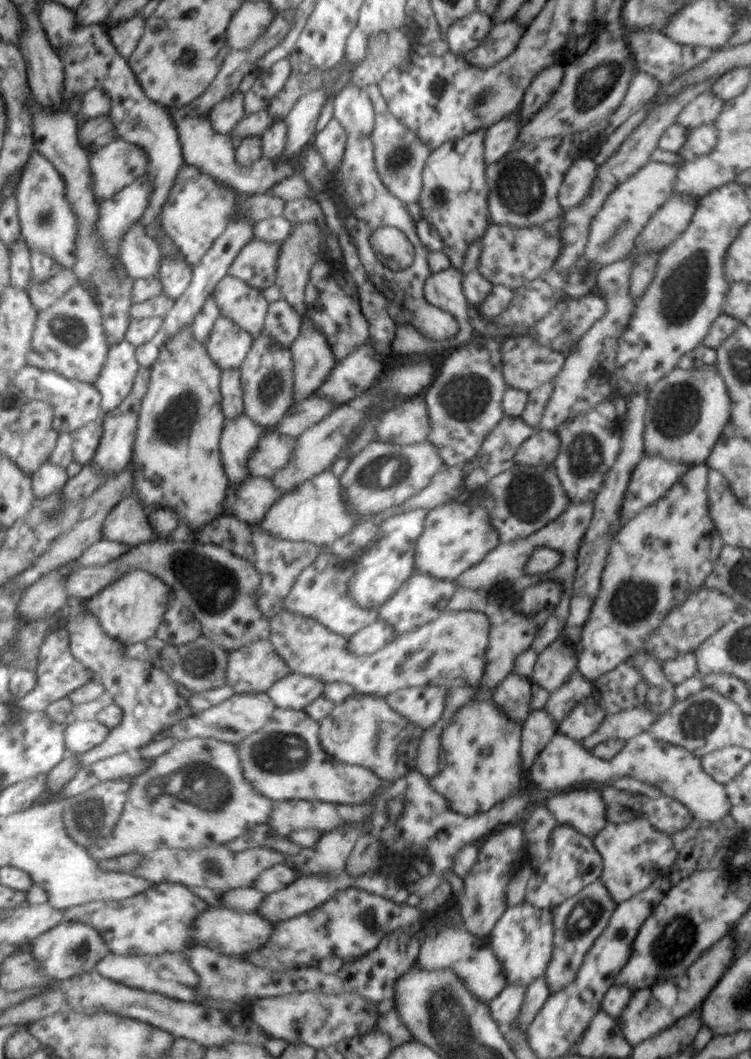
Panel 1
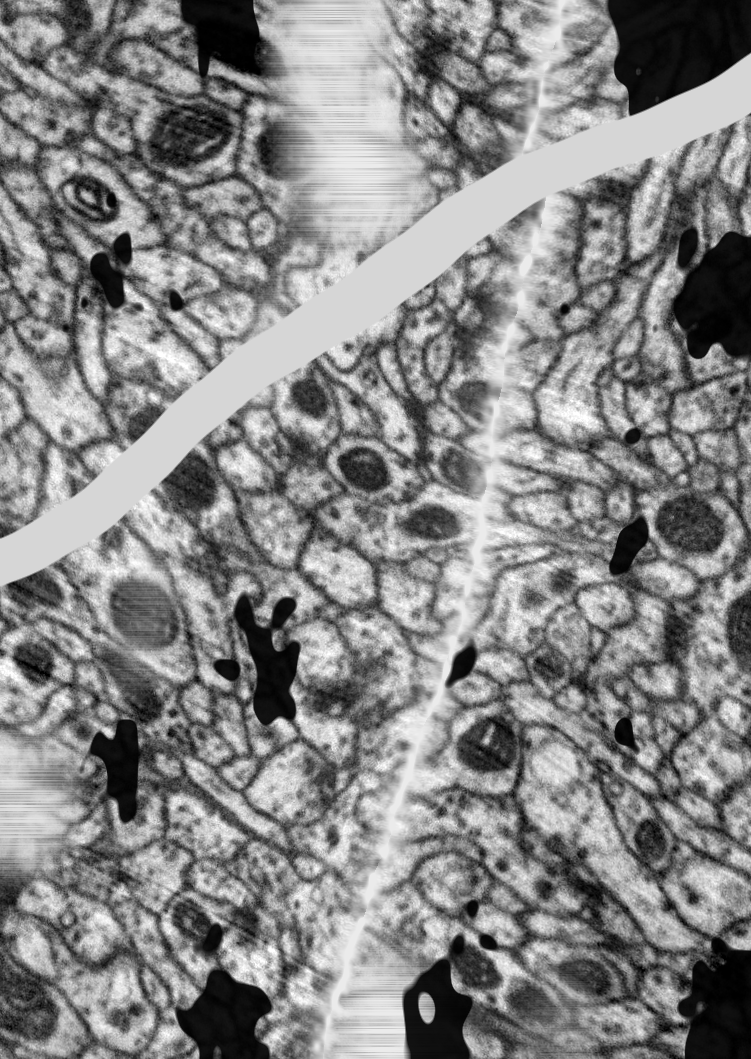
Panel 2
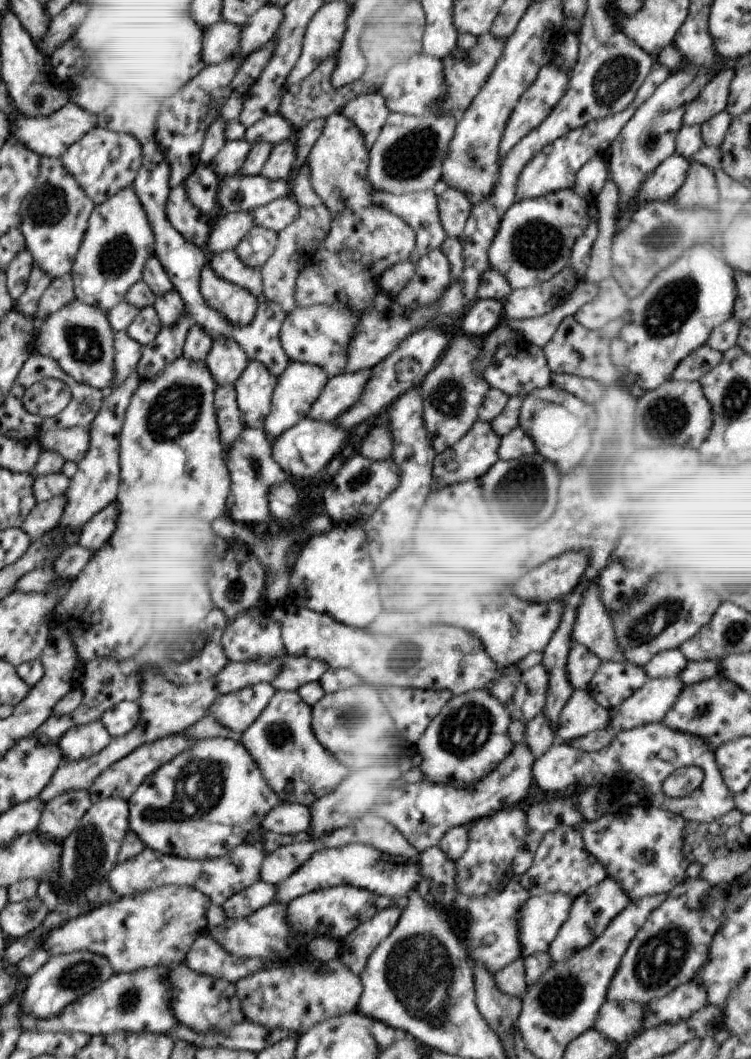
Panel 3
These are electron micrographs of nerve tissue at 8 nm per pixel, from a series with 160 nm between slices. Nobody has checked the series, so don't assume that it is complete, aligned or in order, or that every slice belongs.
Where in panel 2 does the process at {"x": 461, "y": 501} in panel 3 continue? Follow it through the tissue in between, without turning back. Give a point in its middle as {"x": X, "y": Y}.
{"x": 350, "y": 580}

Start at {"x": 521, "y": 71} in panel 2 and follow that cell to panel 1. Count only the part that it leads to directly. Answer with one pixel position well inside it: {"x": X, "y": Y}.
{"x": 227, "y": 114}

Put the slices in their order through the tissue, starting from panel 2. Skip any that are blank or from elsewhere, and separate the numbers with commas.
2, 1, 3

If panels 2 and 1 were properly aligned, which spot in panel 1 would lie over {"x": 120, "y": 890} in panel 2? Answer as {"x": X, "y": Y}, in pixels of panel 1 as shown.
{"x": 653, "y": 882}

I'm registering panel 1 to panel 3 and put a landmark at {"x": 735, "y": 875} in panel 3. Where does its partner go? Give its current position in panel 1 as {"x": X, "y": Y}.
{"x": 740, "y": 866}

